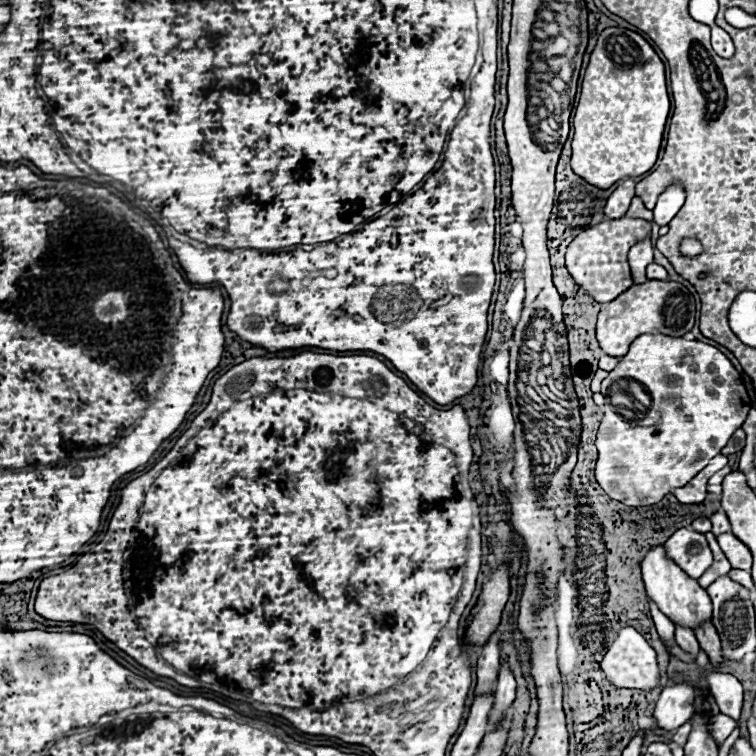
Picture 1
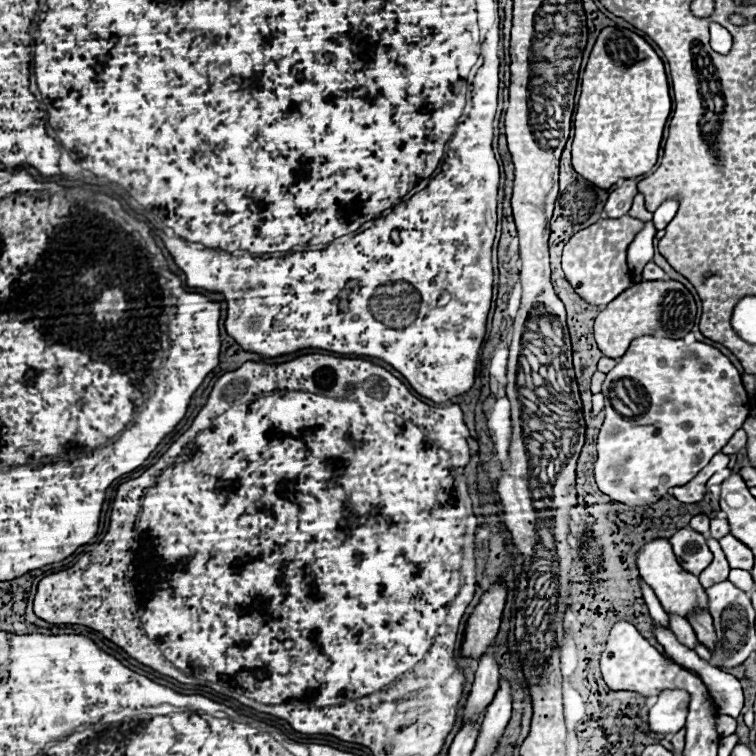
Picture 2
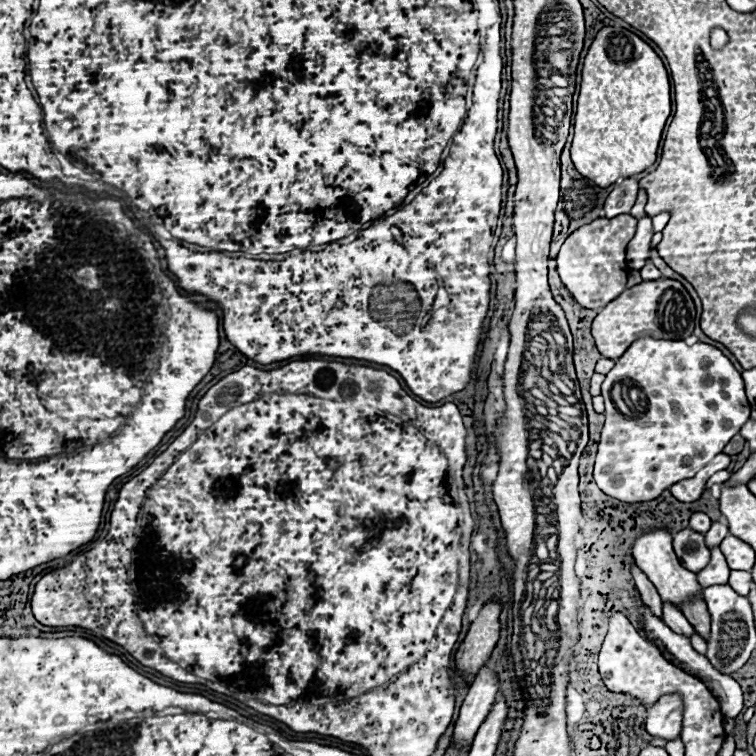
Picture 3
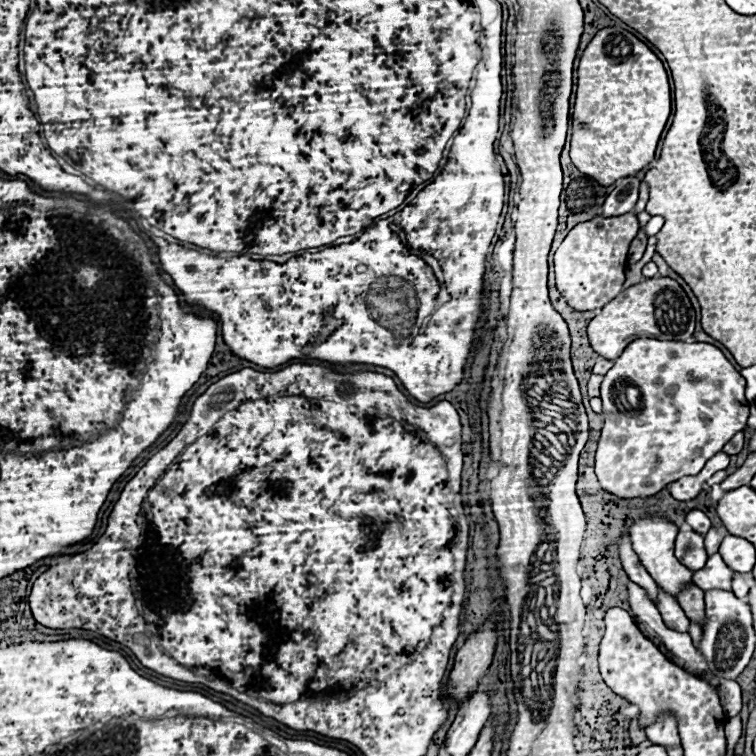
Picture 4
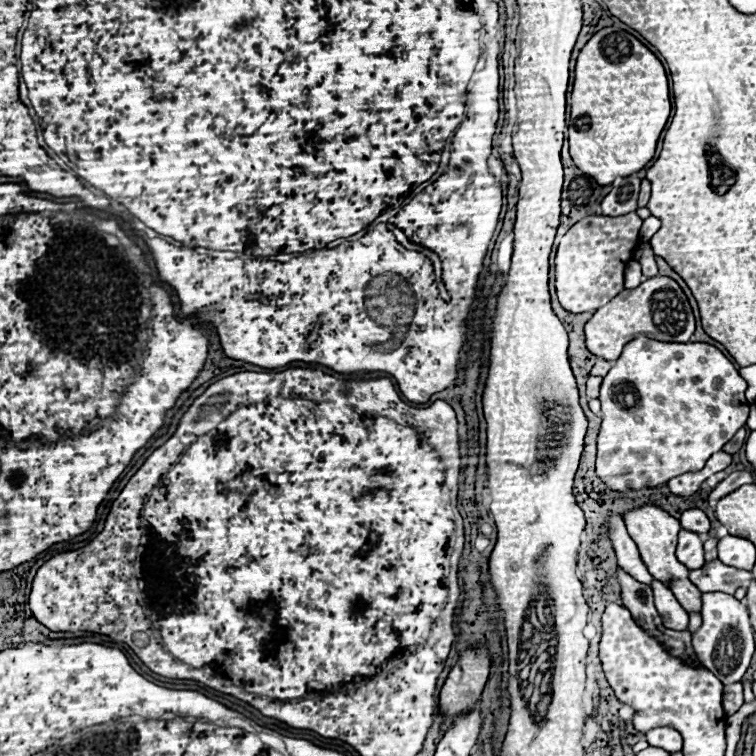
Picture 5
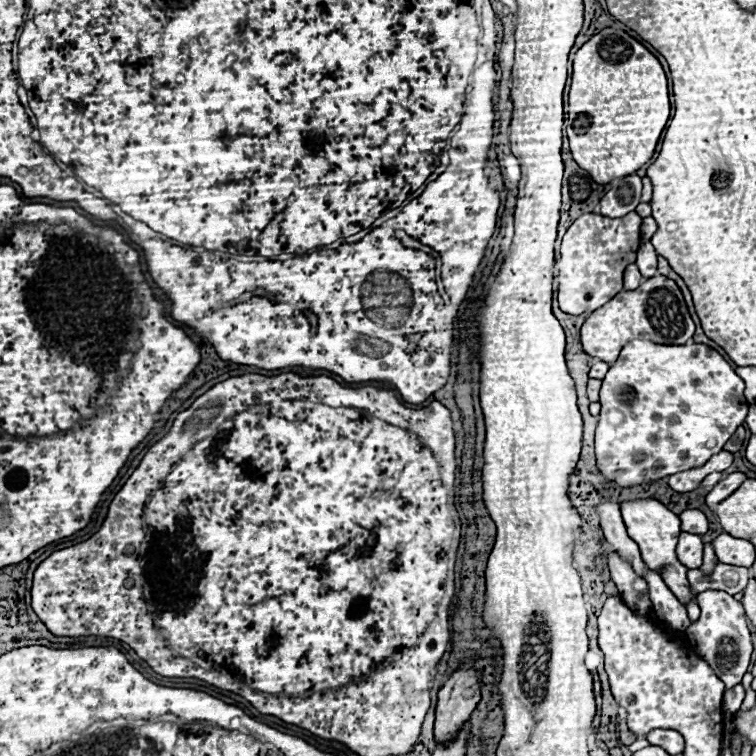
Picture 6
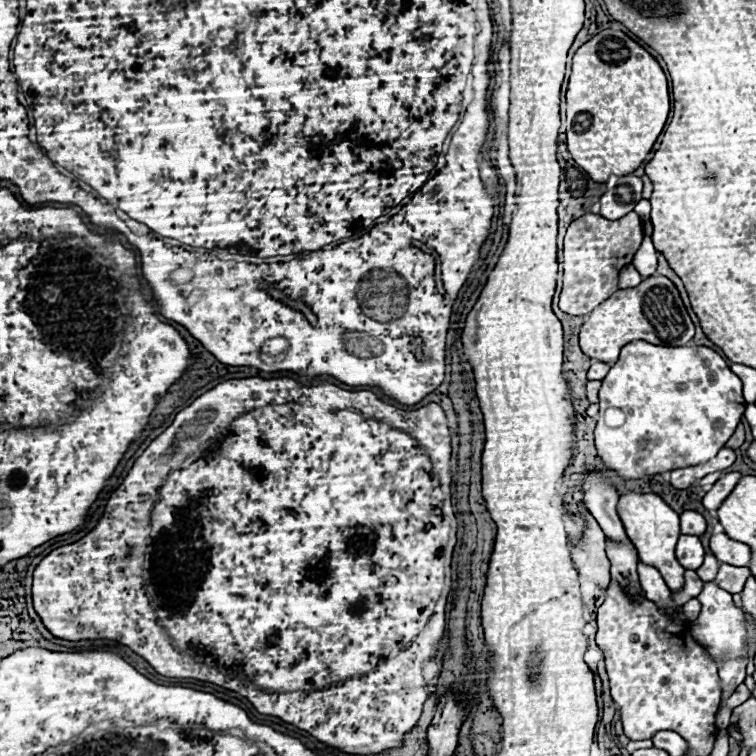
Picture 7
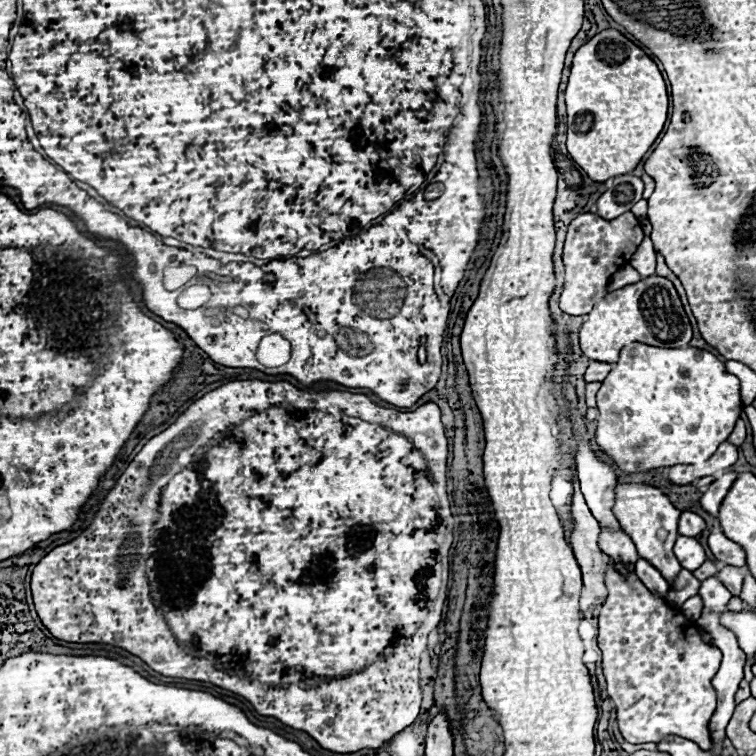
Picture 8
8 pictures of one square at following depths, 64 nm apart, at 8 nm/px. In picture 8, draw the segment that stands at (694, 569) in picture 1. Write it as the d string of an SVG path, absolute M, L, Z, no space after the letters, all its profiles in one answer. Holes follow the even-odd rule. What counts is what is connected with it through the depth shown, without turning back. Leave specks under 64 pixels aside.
M678 536L674 544L674 554L680 560L680 566L690 572L706 560L704 548L696 542L696 538L688 538L688 536Z

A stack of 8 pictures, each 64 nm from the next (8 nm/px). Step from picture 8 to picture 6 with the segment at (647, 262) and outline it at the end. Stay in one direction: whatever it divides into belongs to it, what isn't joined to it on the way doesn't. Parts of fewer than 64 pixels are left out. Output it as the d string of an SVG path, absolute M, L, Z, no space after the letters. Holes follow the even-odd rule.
M642 242L636 258L636 266L644 278L650 278L656 274L656 264L658 264L658 254L654 252L654 246L650 242Z

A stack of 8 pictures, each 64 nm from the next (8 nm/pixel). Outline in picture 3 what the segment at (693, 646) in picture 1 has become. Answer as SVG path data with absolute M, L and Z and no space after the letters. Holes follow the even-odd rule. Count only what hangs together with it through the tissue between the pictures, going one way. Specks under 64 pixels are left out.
M664 602L664 606L662 606L662 620L666 622L666 626L670 626L674 632L680 632L680 634L684 634L684 636L692 636L692 632L694 632L694 628L692 628L692 624L682 616L682 612L674 606L674 604L670 604L670 602Z

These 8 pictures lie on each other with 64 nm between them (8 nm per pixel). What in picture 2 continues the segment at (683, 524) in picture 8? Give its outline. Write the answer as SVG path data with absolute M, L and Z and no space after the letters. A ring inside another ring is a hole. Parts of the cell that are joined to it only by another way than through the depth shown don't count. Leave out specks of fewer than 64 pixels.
M698 514L690 520L690 528L694 528L696 532L702 532L702 534L708 534L708 526L710 526L710 518L706 514Z

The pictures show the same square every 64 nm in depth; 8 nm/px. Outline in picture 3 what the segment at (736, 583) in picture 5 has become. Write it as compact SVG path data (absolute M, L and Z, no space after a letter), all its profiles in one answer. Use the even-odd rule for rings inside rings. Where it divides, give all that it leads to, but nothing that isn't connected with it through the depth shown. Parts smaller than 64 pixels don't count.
M712 548L712 560L710 564L696 574L696 580L700 582L702 588L706 586L714 586L714 584L726 584L730 576L730 568L720 552L720 548Z

